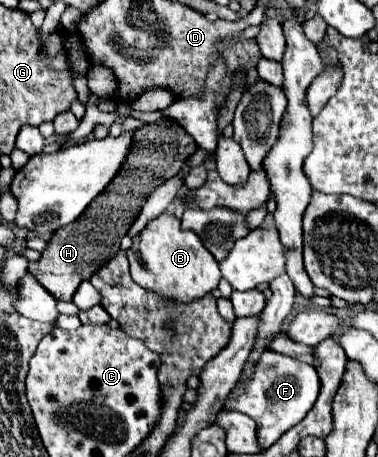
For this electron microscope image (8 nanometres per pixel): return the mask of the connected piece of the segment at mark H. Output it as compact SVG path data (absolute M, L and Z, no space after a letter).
M161 121L139 127L135 131L131 153L113 183L85 209L85 213L75 223L61 227L53 233L47 243L47 249L41 253L41 259L29 263L27 271L57 301L71 301L81 281L89 279L109 259L113 259L113 255L119 253L121 237L127 235L147 197L167 179L175 177L181 165L195 153L195 149L197 143L193 141L193 137L177 123Z

